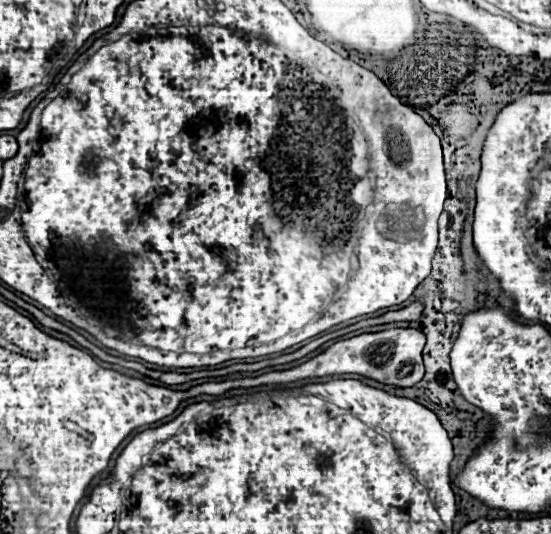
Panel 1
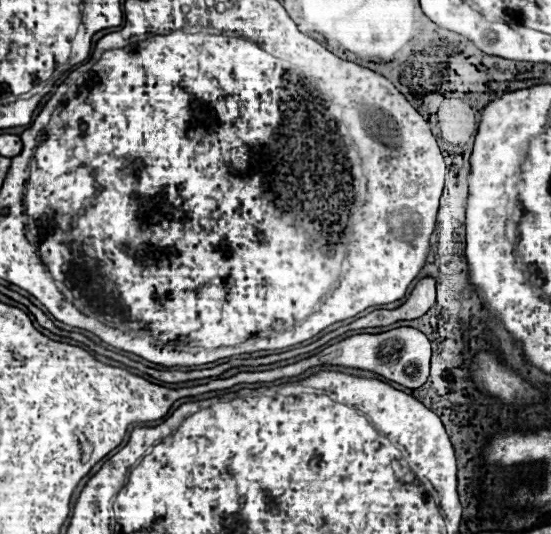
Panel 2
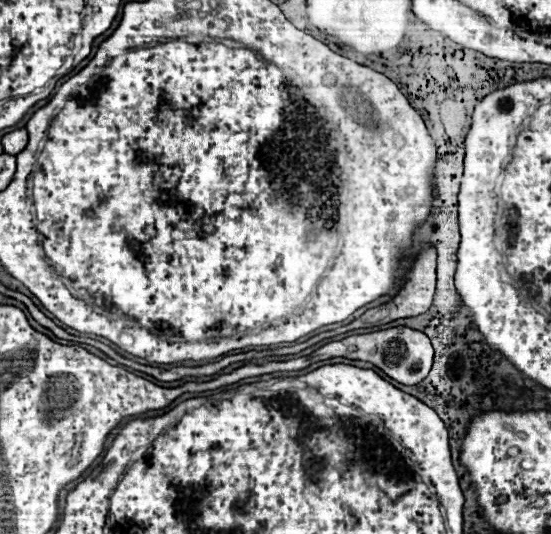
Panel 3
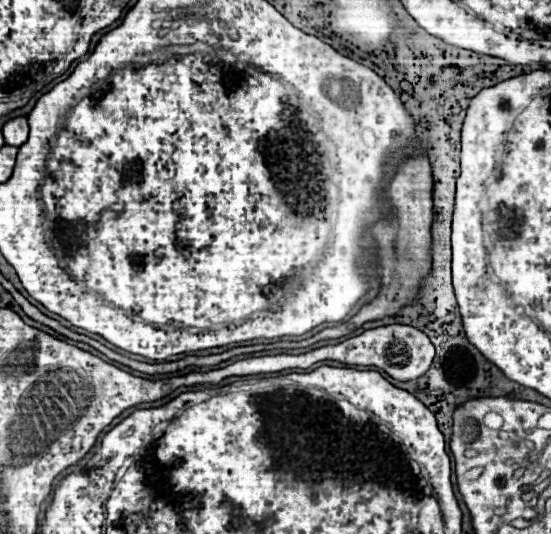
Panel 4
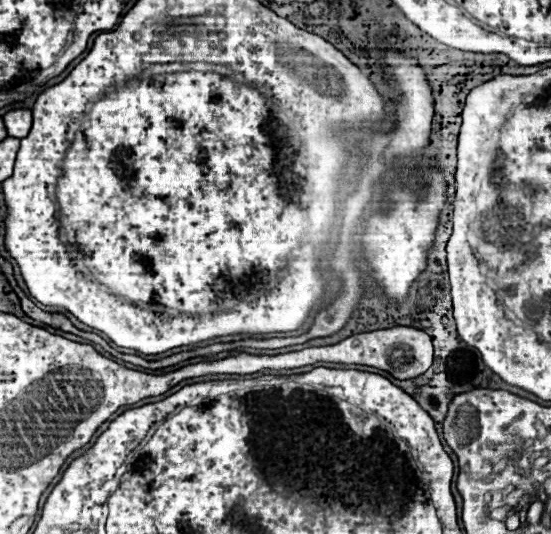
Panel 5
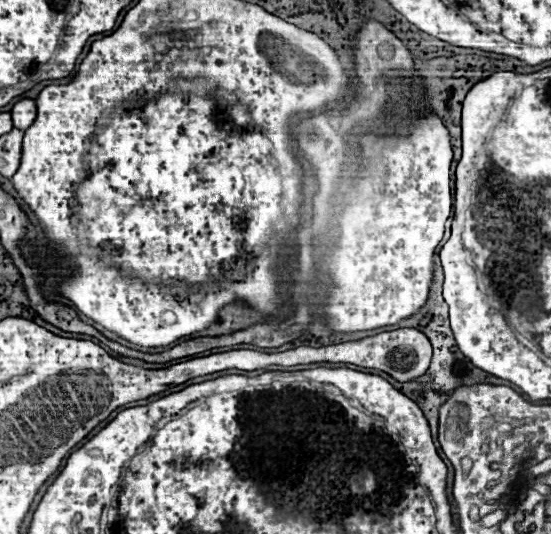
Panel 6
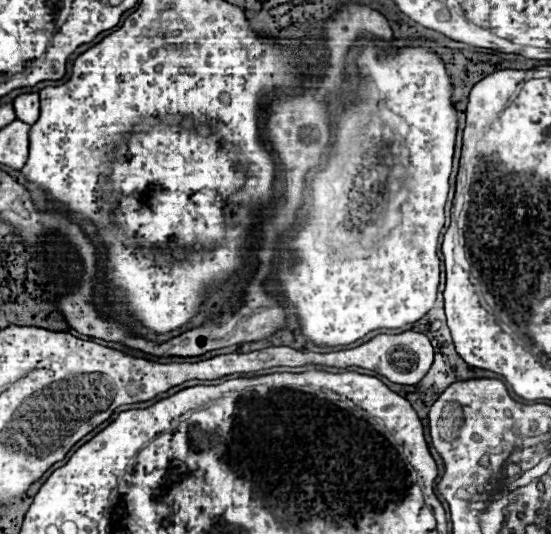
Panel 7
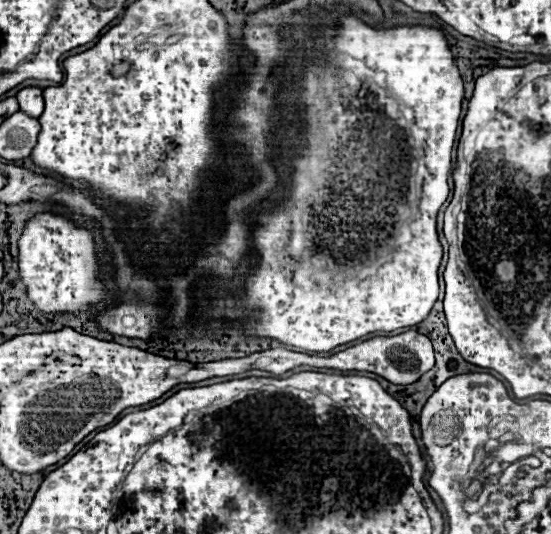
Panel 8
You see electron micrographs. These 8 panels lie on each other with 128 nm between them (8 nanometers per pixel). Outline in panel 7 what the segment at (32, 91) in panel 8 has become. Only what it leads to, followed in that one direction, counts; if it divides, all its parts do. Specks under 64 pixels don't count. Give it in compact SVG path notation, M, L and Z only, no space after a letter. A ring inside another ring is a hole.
M20 94L14 100L14 110L16 110L16 118L26 122L26 124L34 124L40 116L40 98L38 94Z

